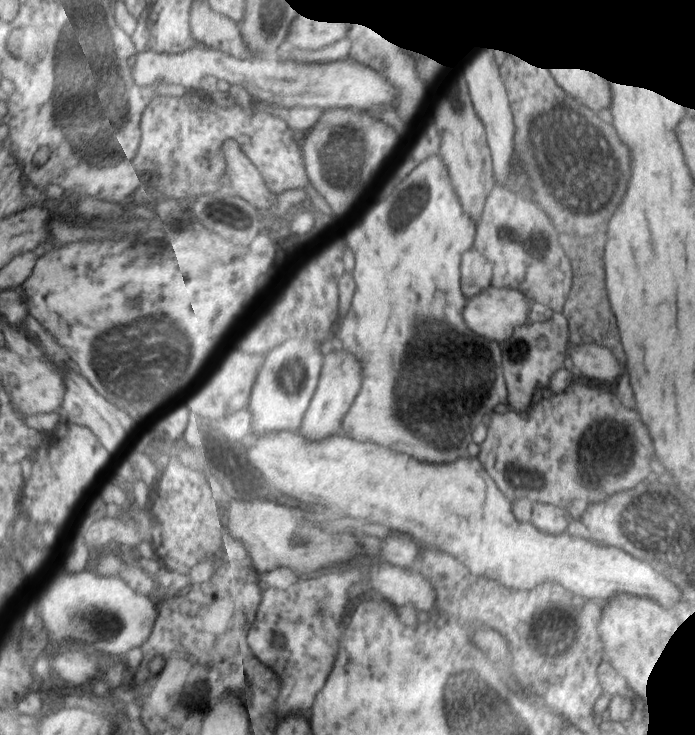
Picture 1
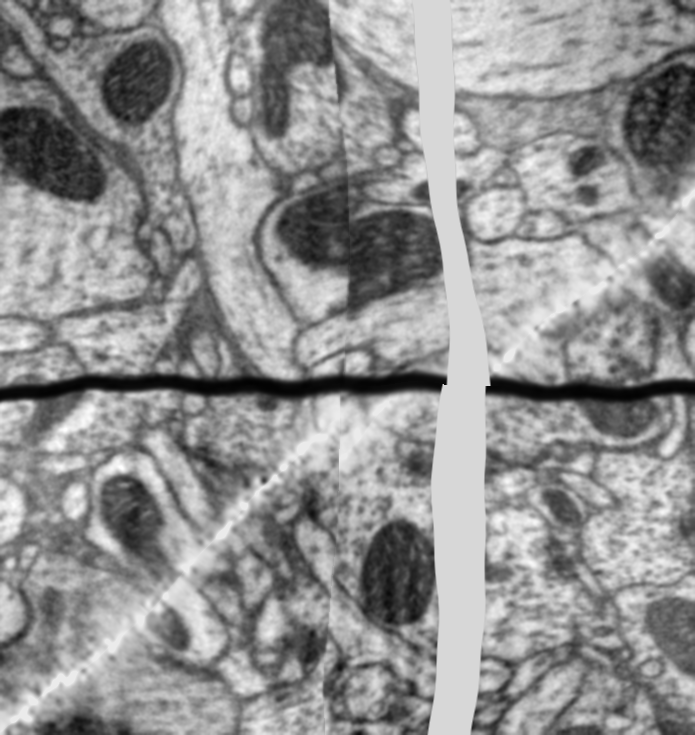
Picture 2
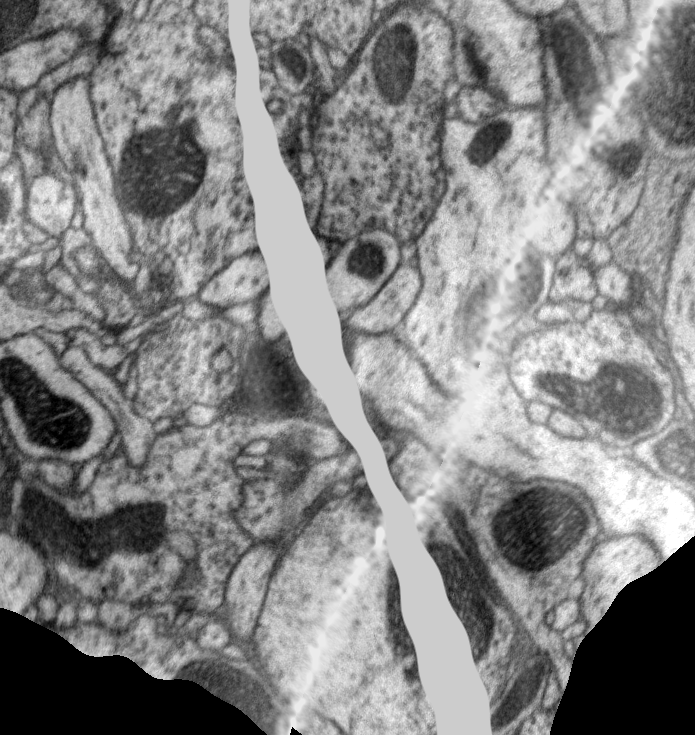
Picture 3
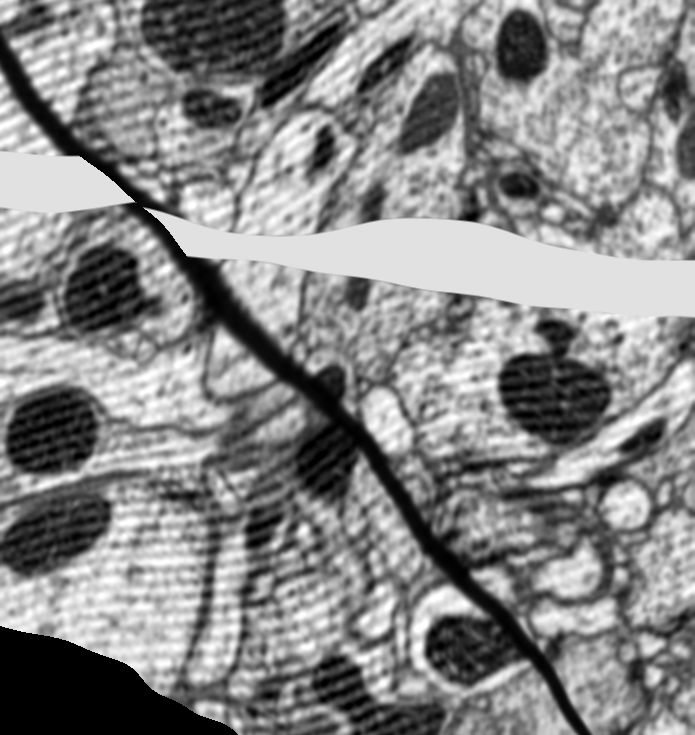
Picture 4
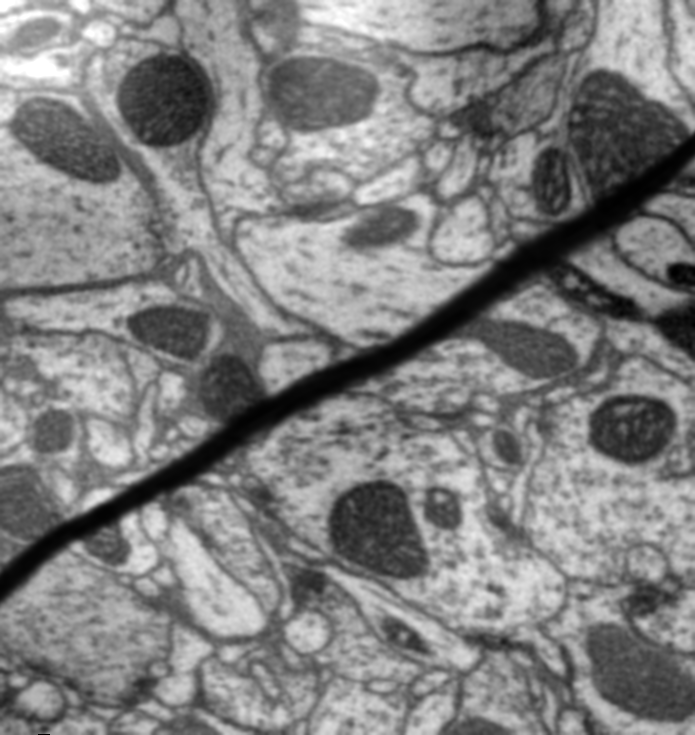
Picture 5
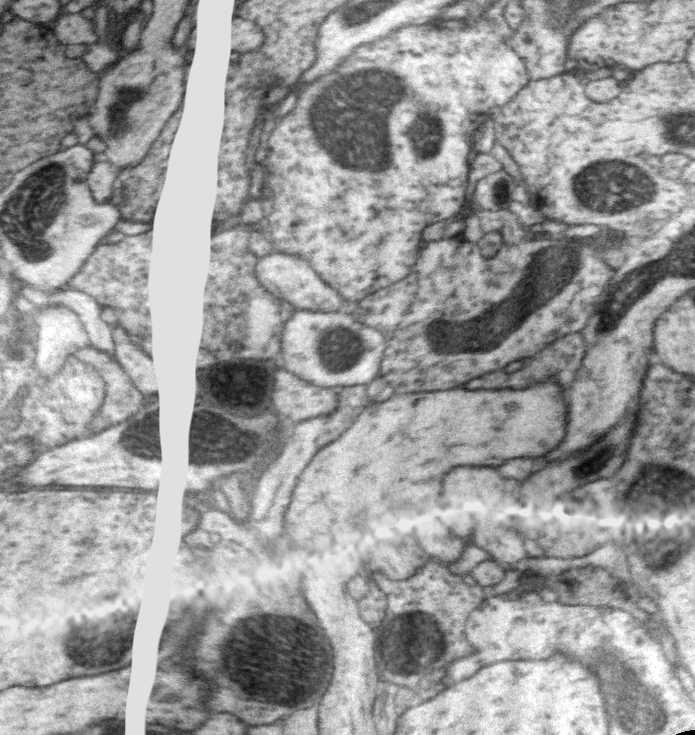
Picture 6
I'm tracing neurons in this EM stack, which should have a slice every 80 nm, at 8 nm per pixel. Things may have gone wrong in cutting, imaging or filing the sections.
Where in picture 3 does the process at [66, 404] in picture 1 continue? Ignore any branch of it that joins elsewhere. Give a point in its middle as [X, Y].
[81, 152]

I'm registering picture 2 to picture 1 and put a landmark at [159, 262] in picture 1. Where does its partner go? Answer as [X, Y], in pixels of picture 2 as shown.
[536, 562]

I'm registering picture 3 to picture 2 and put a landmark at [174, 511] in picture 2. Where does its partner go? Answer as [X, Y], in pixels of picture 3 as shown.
[80, 399]

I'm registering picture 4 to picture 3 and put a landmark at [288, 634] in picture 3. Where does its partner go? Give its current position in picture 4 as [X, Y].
[146, 653]

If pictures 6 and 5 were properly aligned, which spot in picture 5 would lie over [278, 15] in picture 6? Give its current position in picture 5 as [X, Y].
[347, 648]

